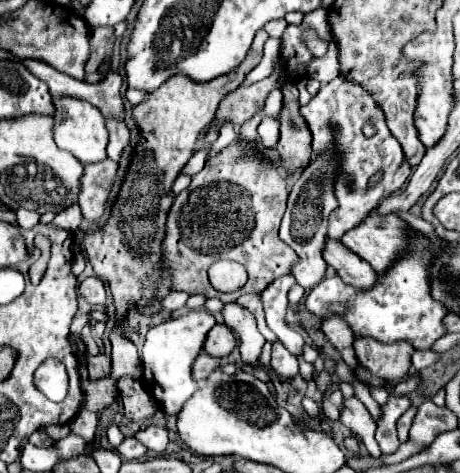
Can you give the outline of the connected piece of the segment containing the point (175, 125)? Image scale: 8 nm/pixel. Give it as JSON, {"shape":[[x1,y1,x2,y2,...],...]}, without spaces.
{"shape":[[261,29,245,61,237,69,207,83,197,83,191,77,177,73,169,77,165,85,149,93,143,103,133,107,133,117,143,133,133,155,129,175,113,207,113,215,109,223,97,233,75,233,75,243,87,251,95,275,107,281,111,287,119,321,125,317,129,303,135,303,137,307,149,305,149,299,153,297,151,287,161,279,161,243,165,237,167,213,175,199,171,185,181,173,183,165,195,153,201,137,207,133,209,121,213,119,219,101,237,89,245,75,261,61,263,43,267,39,267,31]]}

